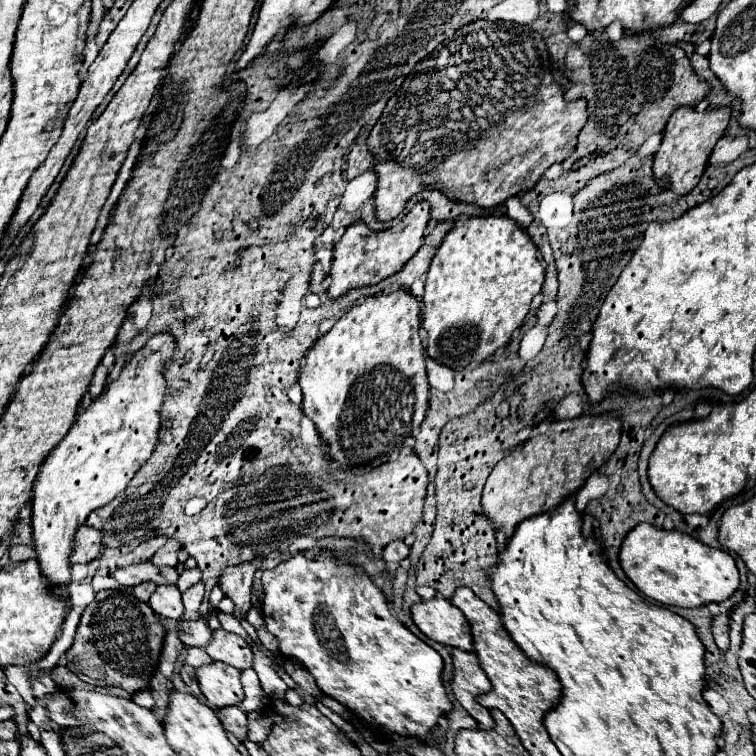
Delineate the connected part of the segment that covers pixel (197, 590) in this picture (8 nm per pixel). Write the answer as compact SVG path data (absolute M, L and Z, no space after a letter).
M202 581L194 583L186 593L182 593L182 601L184 601L184 607L186 607L188 619L196 619L196 611L202 603L202 597L204 597L204 583Z

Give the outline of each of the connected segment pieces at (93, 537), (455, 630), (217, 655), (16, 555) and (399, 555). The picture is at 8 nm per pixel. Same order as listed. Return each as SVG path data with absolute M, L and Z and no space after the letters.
M82 525L80 533L76 533L76 553L72 553L72 565L74 563L90 563L96 557L100 557L102 549L104 549L102 539L104 539L102 531Z
M430 599L412 605L412 621L432 641L472 651L472 633L464 615L448 599Z
M224 629L212 631L212 639L204 647L204 651L214 661L228 663L240 671L252 667L252 663L254 663L254 655L252 655L250 647L246 645L246 641L234 633L224 631Z
M12 545L10 547L10 559L12 561L28 561L34 557L36 557L36 553L30 545Z
M396 539L396 541L392 541L390 545L384 547L384 561L386 561L386 563L398 563L398 561L406 559L408 553L410 553L408 545L406 545L404 541Z

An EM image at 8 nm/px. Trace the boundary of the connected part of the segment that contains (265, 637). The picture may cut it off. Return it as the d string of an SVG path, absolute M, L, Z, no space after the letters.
M265 626L257 630L257 635L261 644L272 652L278 651L278 642L276 638L266 629Z

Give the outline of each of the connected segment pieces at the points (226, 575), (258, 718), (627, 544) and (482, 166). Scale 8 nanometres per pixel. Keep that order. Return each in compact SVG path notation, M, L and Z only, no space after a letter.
M256 563L238 565L234 569L226 569L220 579L220 589L226 597L230 597L236 605L234 615L238 619L246 619L246 613L252 609L250 593L252 593L252 577L256 571Z
M250 711L246 715L248 715L248 721L250 721L250 733L248 733L250 741L262 743L268 737L268 731L270 731L268 715L264 715L262 711Z
M636 525L622 543L620 565L626 577L650 599L674 607L702 607L726 601L740 585L740 575L730 553L712 549L680 531Z
M474 21L474 23L458 29L450 39L442 41L434 49L434 53L430 53L420 63L416 63L412 73L404 79L402 87L390 97L390 101L386 103L378 123L374 125L374 129L368 135L368 141L366 141L368 151L374 155L374 167L372 169L378 177L376 199L374 199L376 201L376 219L384 223L384 221L390 221L390 219L398 217L402 213L402 209L406 207L406 203L426 187L440 189L450 201L456 201L456 203L474 203L482 209L502 205L506 199L530 191L550 165L562 163L564 159L568 159L572 155L572 151L576 147L578 133L586 123L586 117L588 115L586 115L586 101L584 99L564 101L564 91L552 79L552 69L550 69L550 59L548 59L544 39L536 31L532 31L528 27L504 23L504 21L496 21L496 23L492 23L492 21Z

